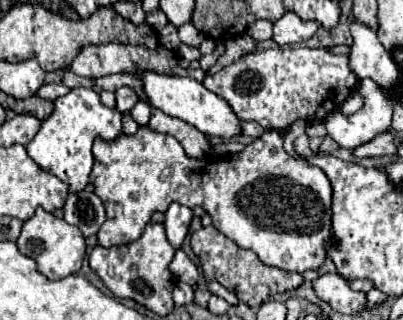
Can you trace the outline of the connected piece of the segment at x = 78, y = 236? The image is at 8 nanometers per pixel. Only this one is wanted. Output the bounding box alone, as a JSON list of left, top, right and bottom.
[17,208,85,280]

